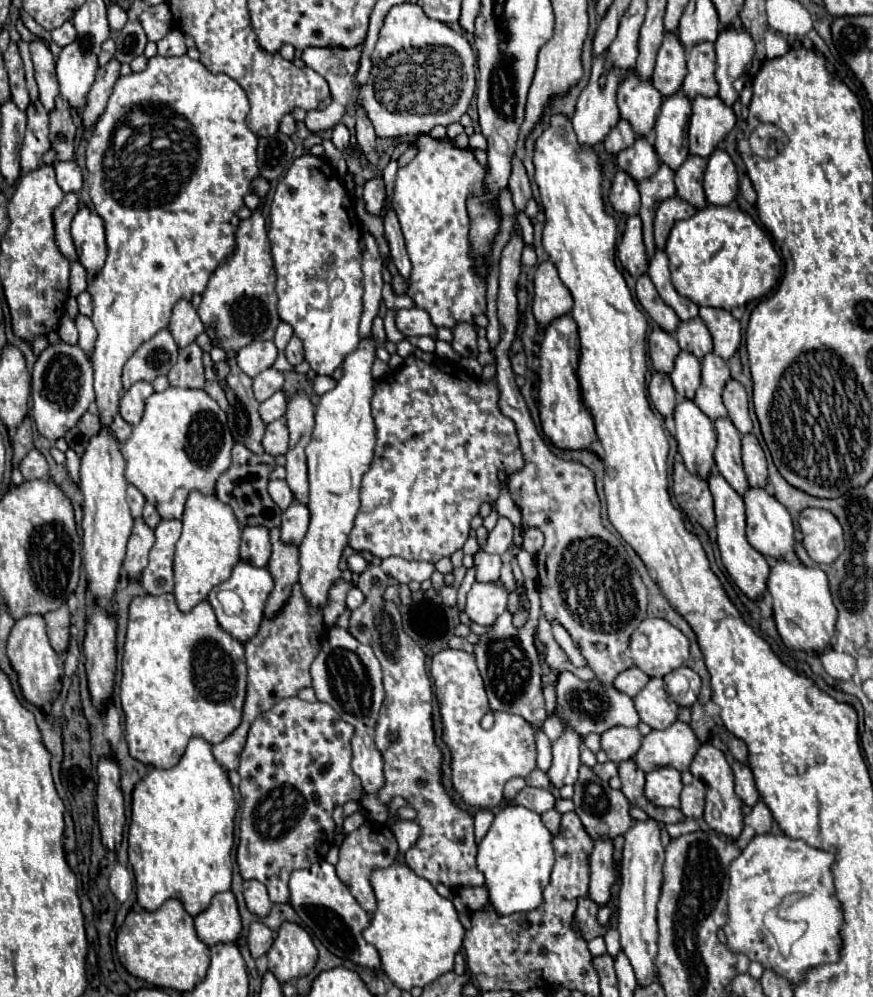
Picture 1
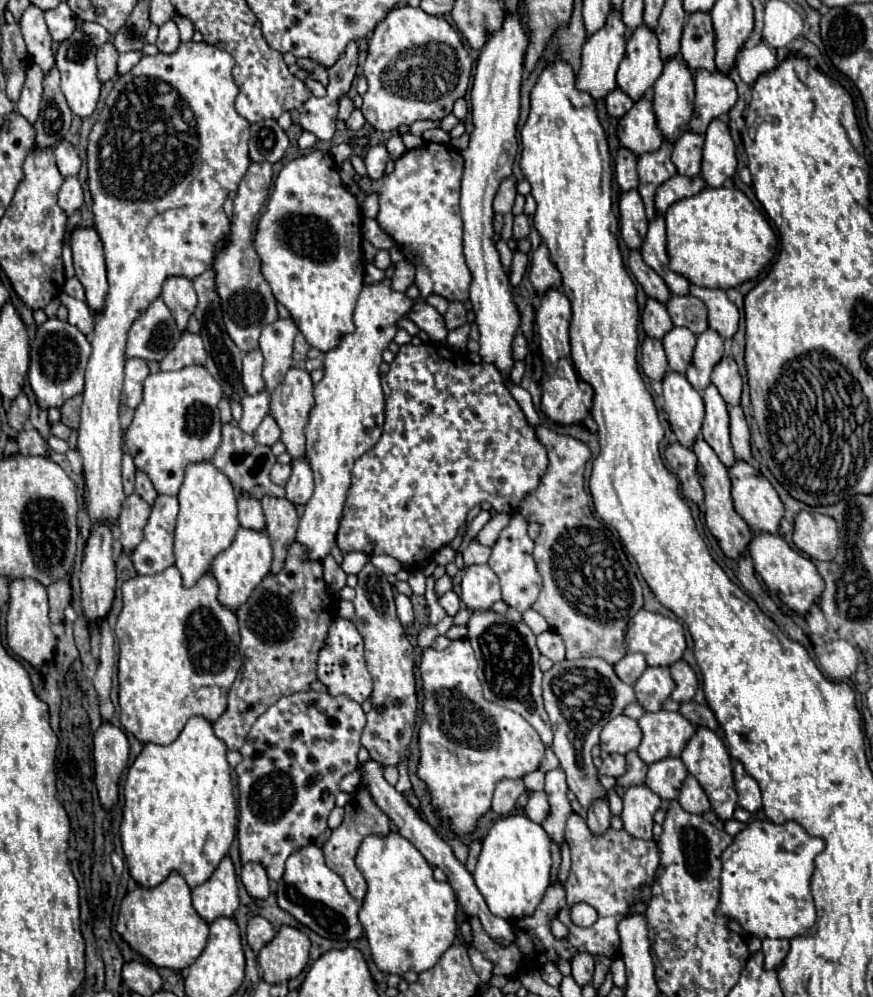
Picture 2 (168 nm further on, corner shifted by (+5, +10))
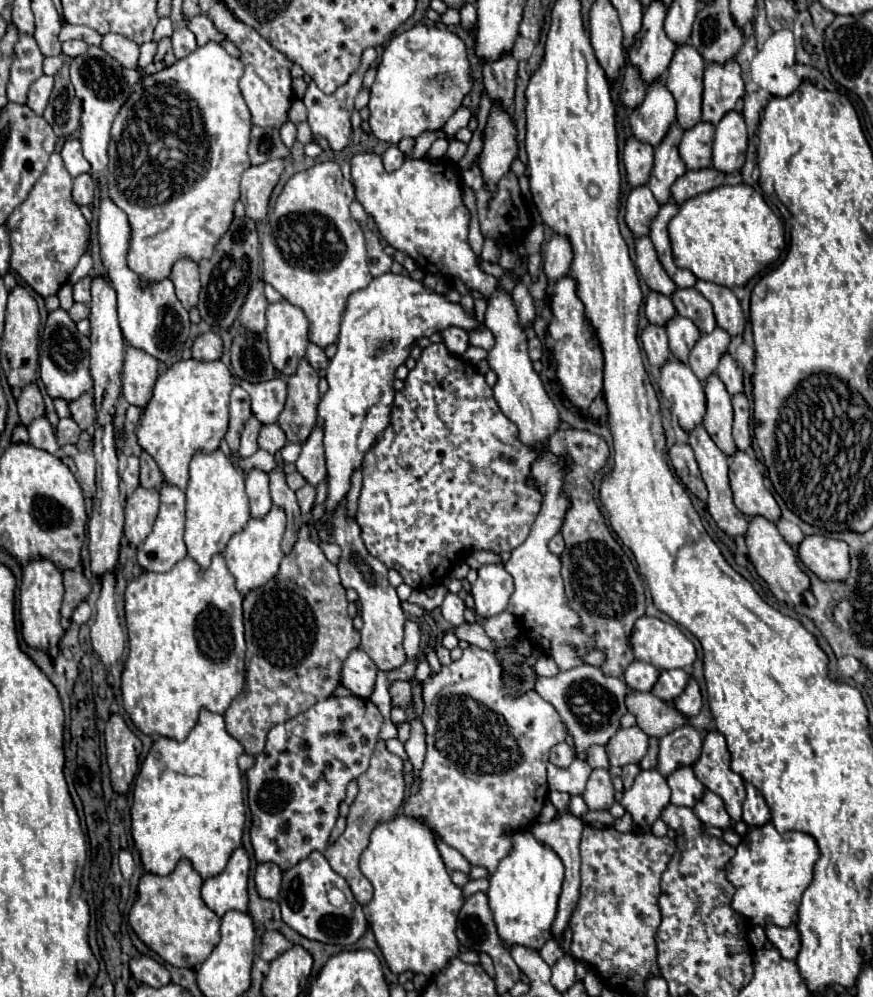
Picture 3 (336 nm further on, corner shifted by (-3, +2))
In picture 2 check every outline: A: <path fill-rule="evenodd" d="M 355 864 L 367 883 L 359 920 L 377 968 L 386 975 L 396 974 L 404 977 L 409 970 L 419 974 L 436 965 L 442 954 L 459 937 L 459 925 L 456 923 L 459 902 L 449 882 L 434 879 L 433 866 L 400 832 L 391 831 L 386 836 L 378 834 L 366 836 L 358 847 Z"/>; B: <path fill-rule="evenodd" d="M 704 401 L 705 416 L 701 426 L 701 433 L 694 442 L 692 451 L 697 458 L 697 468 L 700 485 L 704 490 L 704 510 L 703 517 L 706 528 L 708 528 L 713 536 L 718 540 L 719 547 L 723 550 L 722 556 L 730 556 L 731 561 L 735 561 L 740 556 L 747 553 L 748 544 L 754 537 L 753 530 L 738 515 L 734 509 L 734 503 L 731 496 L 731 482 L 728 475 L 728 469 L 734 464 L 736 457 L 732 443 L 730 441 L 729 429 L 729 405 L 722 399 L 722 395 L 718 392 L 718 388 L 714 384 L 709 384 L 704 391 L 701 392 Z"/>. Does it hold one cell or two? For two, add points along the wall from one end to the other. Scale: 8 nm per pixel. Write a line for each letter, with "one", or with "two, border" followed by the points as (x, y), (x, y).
A: one
B: two, border (701, 433), (703, 439), (728, 468)

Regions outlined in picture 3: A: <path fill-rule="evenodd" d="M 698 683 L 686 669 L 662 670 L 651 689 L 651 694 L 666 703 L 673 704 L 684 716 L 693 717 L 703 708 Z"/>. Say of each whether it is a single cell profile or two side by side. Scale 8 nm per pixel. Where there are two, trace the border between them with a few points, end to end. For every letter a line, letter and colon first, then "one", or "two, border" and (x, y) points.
A: two, border (690, 676), (683, 690), (672, 703)

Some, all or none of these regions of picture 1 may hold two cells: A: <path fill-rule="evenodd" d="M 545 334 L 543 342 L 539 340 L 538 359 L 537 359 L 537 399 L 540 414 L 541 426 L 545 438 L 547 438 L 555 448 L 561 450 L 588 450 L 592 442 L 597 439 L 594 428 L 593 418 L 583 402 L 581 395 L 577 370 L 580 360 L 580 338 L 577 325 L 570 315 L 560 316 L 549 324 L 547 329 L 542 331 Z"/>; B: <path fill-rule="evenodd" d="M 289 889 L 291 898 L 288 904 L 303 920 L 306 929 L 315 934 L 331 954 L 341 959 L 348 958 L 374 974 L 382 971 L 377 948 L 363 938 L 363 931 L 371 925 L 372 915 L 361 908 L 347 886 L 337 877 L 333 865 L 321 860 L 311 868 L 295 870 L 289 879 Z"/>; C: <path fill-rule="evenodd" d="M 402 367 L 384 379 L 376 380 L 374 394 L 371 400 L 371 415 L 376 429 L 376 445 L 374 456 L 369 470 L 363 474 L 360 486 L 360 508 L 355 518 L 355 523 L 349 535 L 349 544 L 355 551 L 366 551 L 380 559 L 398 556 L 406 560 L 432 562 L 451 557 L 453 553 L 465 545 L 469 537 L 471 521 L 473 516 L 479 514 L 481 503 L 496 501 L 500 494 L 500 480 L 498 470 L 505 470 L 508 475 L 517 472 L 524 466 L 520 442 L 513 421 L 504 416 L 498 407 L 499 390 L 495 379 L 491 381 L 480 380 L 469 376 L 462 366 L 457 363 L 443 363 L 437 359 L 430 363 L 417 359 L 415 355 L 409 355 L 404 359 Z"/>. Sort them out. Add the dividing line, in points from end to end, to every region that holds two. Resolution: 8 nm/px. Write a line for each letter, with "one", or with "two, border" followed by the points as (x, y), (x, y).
A: one
B: one
C: one

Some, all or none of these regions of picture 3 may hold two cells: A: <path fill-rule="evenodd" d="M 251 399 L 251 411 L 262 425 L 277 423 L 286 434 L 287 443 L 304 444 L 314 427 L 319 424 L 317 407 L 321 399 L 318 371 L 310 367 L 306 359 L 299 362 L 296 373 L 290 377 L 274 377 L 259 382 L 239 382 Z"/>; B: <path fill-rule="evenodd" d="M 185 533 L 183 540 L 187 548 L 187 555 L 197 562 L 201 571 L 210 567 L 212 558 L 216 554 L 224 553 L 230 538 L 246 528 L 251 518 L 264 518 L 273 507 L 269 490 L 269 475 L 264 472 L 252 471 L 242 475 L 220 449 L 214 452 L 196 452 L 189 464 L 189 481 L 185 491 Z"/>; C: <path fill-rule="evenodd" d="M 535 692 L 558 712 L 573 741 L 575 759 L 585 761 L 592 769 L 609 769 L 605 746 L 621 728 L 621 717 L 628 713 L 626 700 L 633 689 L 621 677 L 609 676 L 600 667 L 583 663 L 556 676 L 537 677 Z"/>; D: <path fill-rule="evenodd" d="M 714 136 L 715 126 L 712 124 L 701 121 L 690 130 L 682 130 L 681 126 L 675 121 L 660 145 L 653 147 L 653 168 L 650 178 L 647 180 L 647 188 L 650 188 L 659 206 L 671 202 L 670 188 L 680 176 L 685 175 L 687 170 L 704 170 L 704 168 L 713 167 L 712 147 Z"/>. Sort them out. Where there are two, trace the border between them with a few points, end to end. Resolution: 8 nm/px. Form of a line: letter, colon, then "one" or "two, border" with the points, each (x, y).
A: two, border (286, 378), (285, 399), (277, 415), (277, 422)
B: two, border (245, 475), (244, 490), (248, 499), (249, 515), (251, 517)
C: two, border (604, 747), (601, 745), (592, 746), (587, 751), (585, 760)
D: two, border (685, 130), (679, 142), (678, 154), (687, 169)

